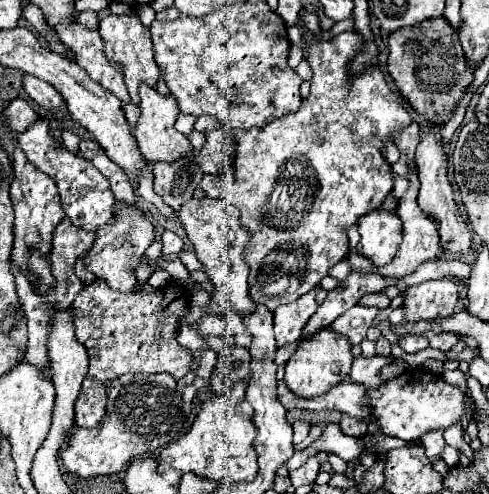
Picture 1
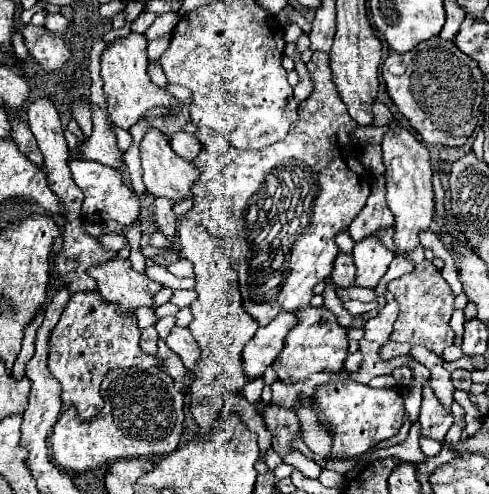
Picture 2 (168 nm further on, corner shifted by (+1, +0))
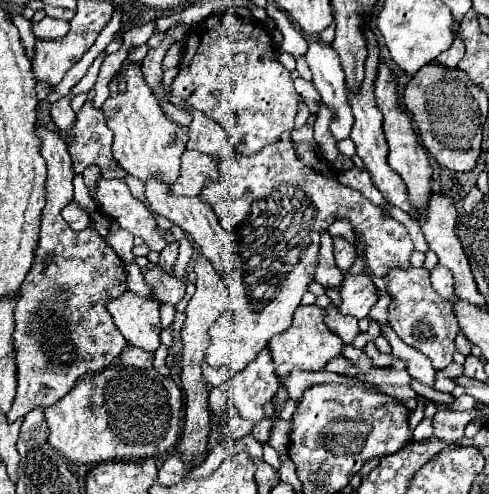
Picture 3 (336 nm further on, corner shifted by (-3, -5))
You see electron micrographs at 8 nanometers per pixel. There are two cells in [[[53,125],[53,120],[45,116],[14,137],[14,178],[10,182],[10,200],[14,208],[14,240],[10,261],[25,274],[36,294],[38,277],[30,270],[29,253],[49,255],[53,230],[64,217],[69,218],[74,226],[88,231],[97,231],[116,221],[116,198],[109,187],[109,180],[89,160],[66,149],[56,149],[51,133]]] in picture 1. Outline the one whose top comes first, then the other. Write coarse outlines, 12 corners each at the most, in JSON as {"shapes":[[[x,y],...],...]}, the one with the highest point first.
{"shapes":[[[49,116],[14,142],[53,179],[65,217],[97,231],[114,224],[109,180],[56,149]],[[16,145],[10,261],[34,293],[29,253],[49,255],[64,219],[57,185]]]}

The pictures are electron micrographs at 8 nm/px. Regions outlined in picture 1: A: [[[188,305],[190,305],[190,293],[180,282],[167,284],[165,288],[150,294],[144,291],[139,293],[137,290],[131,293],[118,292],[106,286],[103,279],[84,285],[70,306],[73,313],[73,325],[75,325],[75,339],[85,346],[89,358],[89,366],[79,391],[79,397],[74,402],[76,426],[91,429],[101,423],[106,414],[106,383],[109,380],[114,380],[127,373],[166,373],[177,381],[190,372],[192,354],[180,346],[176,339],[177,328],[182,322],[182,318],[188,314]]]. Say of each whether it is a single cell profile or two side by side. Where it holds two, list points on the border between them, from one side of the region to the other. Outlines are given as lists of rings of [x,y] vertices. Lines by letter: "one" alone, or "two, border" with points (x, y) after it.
A: one

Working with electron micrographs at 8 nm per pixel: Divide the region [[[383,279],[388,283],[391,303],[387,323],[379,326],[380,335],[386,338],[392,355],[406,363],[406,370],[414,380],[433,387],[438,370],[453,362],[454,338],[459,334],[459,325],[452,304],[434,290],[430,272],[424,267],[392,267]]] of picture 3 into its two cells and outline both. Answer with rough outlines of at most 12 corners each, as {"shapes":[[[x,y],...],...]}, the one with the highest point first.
{"shapes":[[[392,267],[388,326],[436,372],[459,325],[424,267]],[[387,323],[380,324],[392,355],[406,363],[410,376],[433,387],[437,372],[428,357],[401,342]]]}

